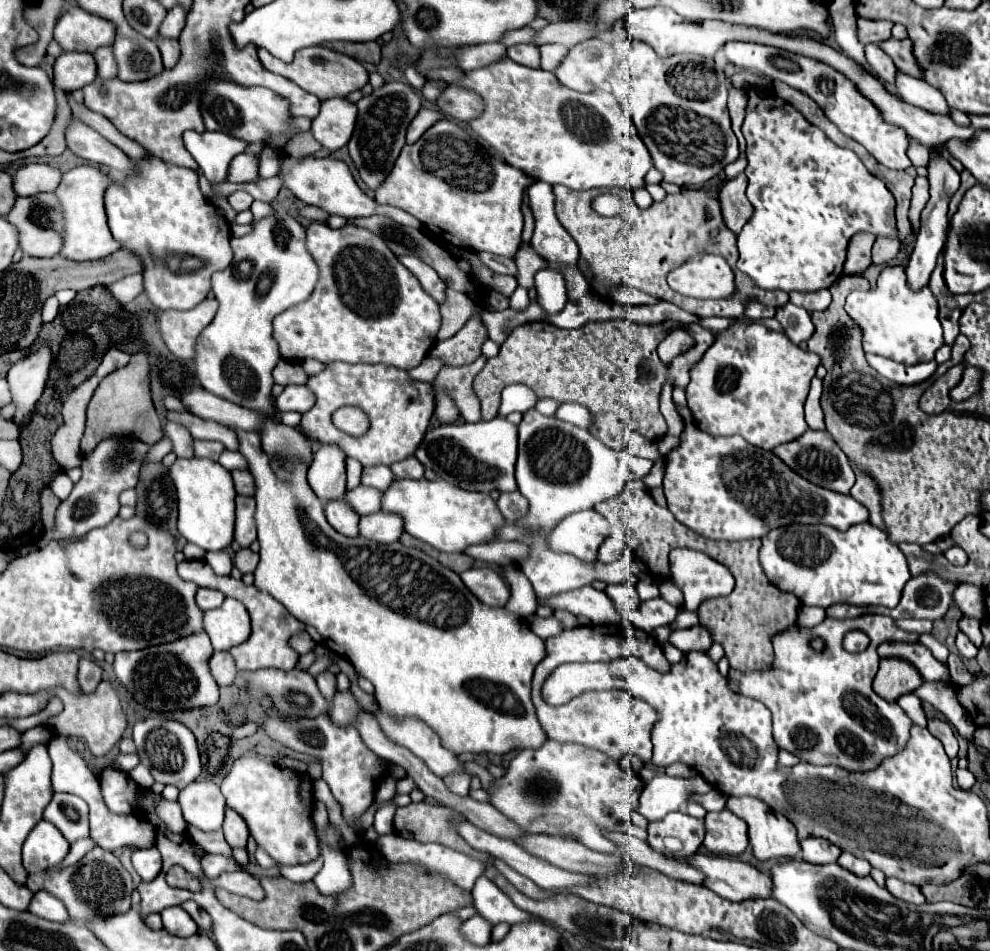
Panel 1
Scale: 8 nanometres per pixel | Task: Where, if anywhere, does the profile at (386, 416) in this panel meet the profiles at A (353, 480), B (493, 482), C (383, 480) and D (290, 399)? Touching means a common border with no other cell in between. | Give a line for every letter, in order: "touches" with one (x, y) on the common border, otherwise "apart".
A: touches (357, 460)
B: touches (420, 443)
C: touches (377, 464)
D: touches (314, 396)

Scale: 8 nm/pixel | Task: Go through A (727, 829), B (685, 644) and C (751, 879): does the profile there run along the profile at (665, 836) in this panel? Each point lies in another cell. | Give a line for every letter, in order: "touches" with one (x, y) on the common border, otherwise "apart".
A: touches (705, 831)
B: apart
C: touches (688, 855)

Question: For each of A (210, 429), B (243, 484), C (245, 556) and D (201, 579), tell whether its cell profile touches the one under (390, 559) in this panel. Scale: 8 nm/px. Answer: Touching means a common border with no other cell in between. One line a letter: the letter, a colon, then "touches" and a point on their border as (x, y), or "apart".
A: touches (238, 439)
B: touches (254, 481)
C: touches (258, 562)
D: touches (280, 602)

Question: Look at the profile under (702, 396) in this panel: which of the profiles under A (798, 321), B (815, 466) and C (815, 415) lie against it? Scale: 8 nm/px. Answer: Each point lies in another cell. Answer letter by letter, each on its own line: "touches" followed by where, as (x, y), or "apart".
A: touches (790, 339)
B: touches (791, 440)
C: touches (804, 403)

